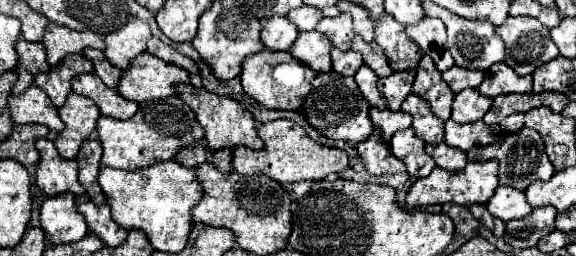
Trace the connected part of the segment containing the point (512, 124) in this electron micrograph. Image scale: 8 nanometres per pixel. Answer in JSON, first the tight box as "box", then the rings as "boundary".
{"box":[500,114,524,132],"boundary":[[[512,114],[512,116],[508,116],[508,118],[504,118],[502,122],[500,122],[500,128],[504,130],[504,132],[516,132],[516,130],[520,130],[524,126],[524,114]]]}

